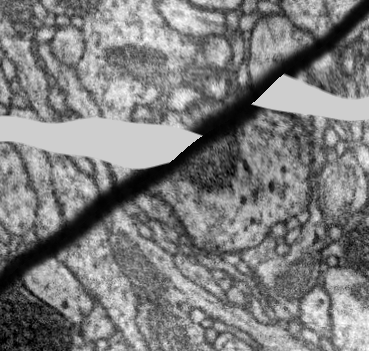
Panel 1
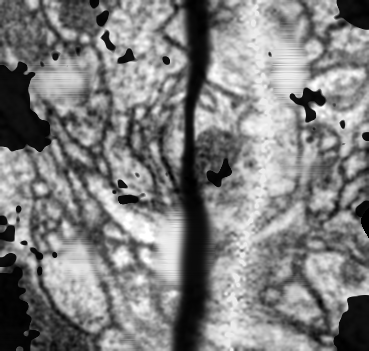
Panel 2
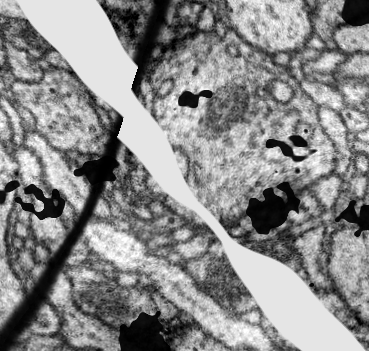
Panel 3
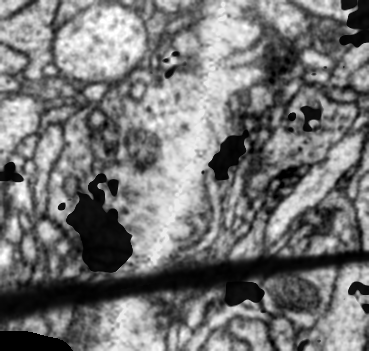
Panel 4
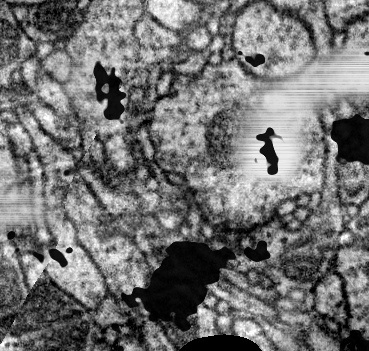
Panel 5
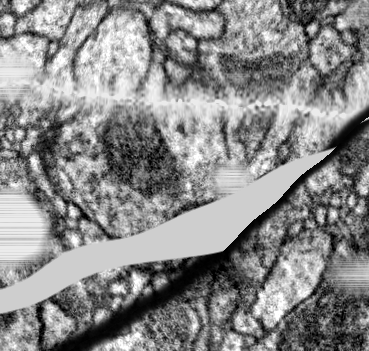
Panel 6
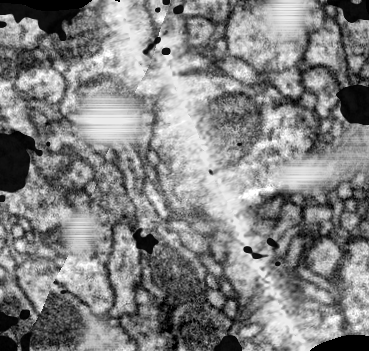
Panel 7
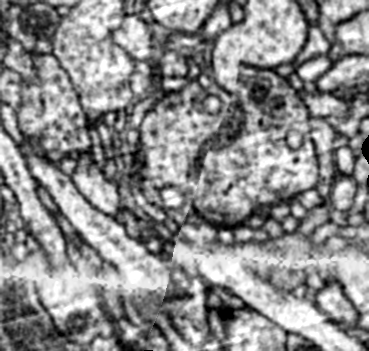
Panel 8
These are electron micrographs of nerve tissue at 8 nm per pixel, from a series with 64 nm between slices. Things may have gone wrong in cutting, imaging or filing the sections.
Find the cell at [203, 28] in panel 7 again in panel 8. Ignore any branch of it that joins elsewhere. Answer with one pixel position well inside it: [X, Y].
[173, 66]

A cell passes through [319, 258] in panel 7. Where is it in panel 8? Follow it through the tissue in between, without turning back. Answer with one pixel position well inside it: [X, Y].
[331, 300]

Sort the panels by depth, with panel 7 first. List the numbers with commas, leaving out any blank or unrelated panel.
7, 6, 1, 5, 2, 8, 3, 4

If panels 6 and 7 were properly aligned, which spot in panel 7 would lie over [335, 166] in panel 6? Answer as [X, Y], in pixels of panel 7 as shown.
[13, 199]

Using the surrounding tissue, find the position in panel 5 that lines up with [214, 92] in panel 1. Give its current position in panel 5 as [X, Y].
[198, 67]

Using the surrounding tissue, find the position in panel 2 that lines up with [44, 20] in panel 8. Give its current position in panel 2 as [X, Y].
[84, 12]

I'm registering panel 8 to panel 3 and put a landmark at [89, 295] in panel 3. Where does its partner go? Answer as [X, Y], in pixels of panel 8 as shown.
[132, 301]

